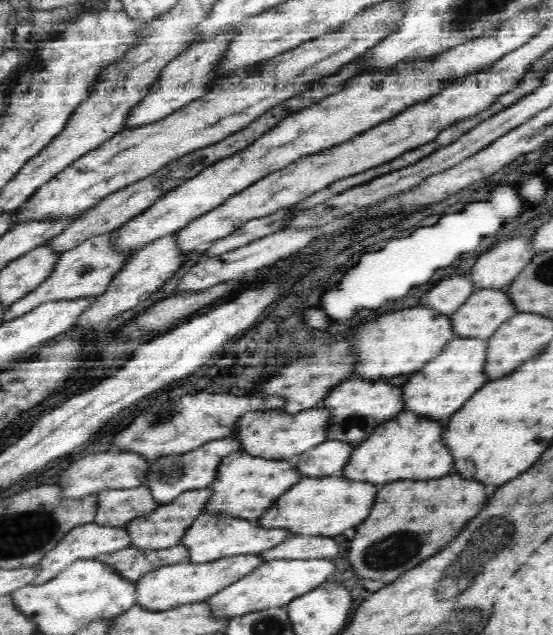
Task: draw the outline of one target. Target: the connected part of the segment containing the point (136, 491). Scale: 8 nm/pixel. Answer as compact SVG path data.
M146 485L129 490L98 490L95 494L94 523L124 528L135 516L153 512L160 503L152 497Z

